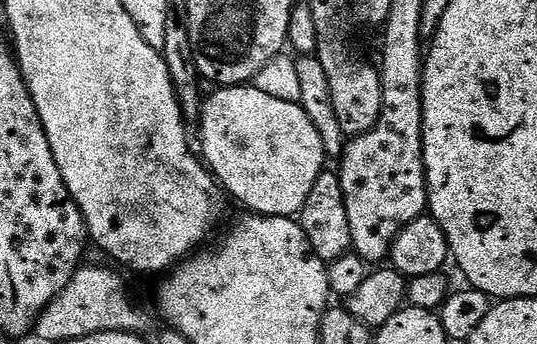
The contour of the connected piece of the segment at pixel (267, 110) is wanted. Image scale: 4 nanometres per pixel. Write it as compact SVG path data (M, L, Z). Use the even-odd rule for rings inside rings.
M240 86L235 89L236 96L244 100L244 112L239 112L240 104L232 100L228 104L229 112L220 109L220 100L212 96L203 101L204 116L204 148L202 160L216 177L221 188L229 197L241 200L253 213L262 216L295 217L304 207L306 198L310 198L310 190L314 190L316 179L325 171L326 153L322 146L322 138L318 138L318 130L314 130L314 122L304 113L299 104L282 102L282 98L274 98L270 94L258 94L255 87Z

